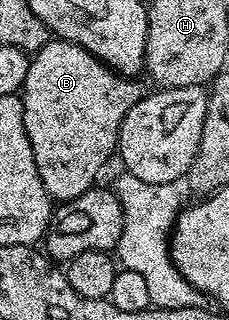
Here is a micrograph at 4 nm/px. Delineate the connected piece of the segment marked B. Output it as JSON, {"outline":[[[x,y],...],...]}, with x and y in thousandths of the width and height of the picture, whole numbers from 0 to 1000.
{"outline":[[[258,116],[214,119],[210,131],[179,141],[122,188],[122,225],[114,228],[114,253],[96,275],[96,306],[105,313],[105,400],[140,444],[140,475],[148,478],[148,503],[166,516],[166,553],[183,553],[183,578],[201,578],[201,603],[236,628],[293,628],[341,616],[358,603],[406,594],[419,556],[437,547],[437,531],[472,509],[472,494],[502,488],[515,472],[524,444],[524,406],[533,403],[533,378],[550,366],[550,353],[568,353],[568,341],[585,341],[585,328],[620,303],[620,281],[594,263],[598,250],[576,241],[511,234],[485,209],[428,178],[397,172],[376,153],[358,153],[332,134],[293,134],[284,122]]]}

